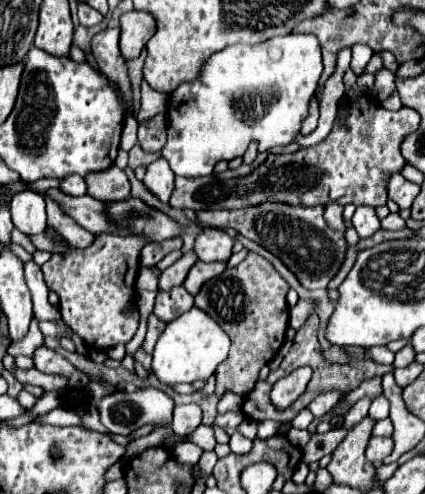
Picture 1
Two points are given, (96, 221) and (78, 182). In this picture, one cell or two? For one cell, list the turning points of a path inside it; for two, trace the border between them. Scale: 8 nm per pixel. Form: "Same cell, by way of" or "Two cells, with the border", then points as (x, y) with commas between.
Two cells, with the border (59, 187), (60, 190), (63, 190), (67, 195), (70, 196), (78, 197), (83, 196), (87, 193)

